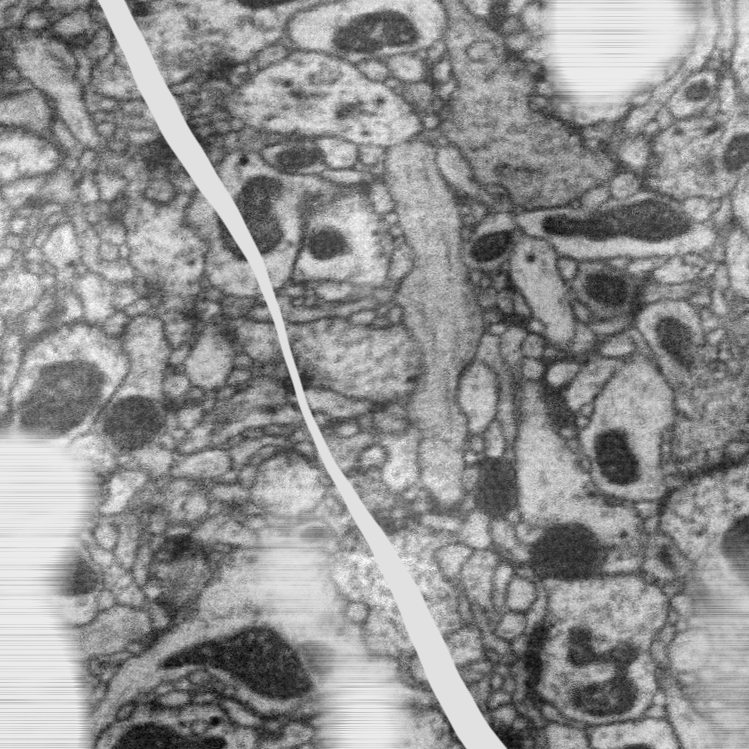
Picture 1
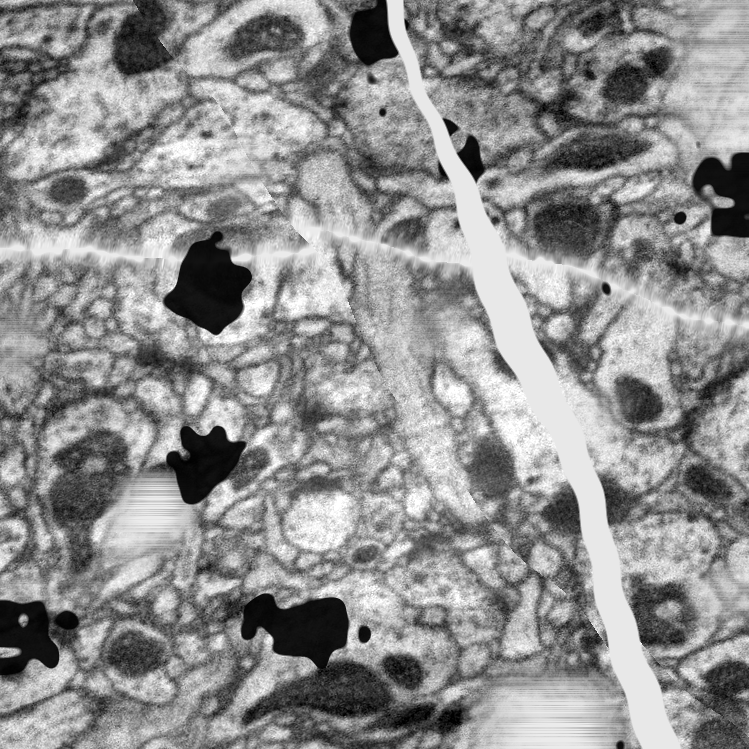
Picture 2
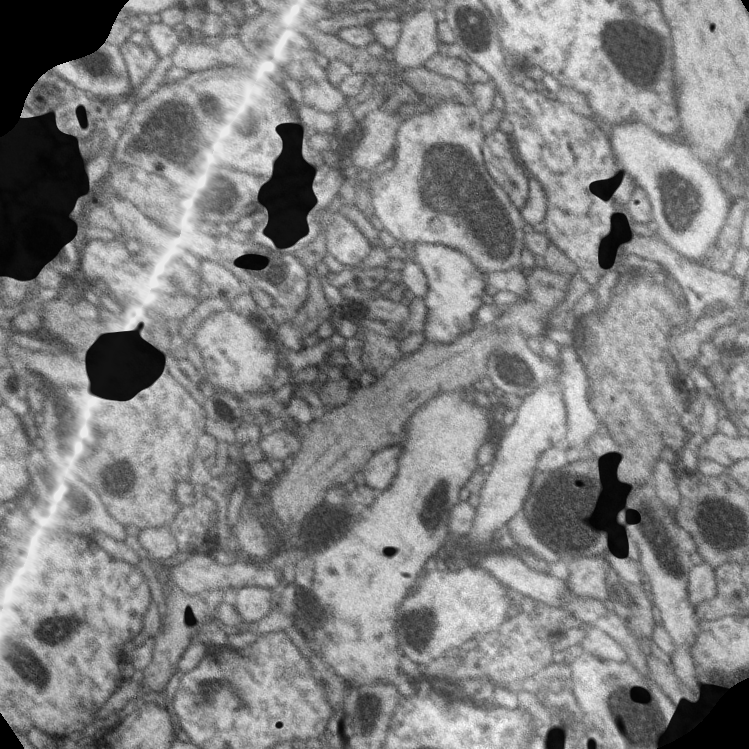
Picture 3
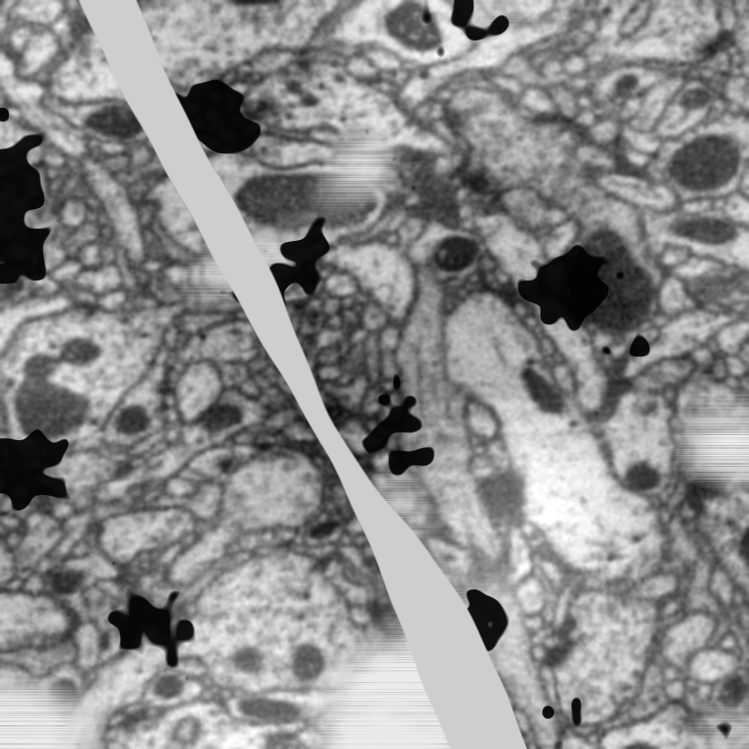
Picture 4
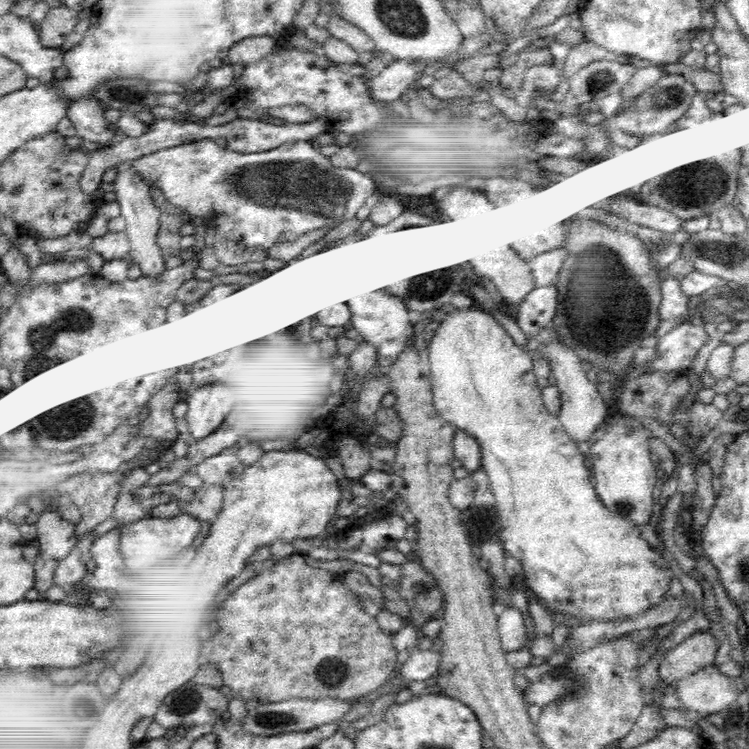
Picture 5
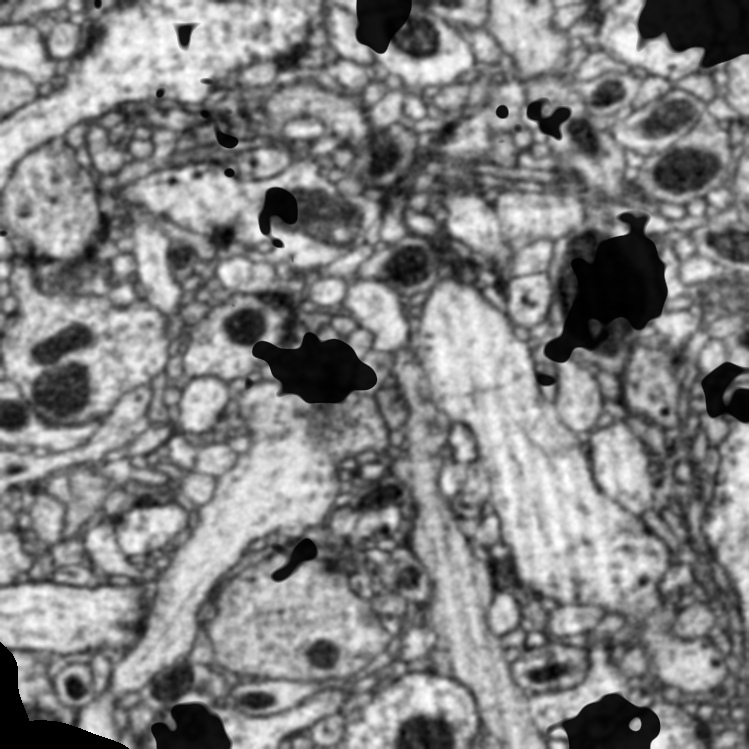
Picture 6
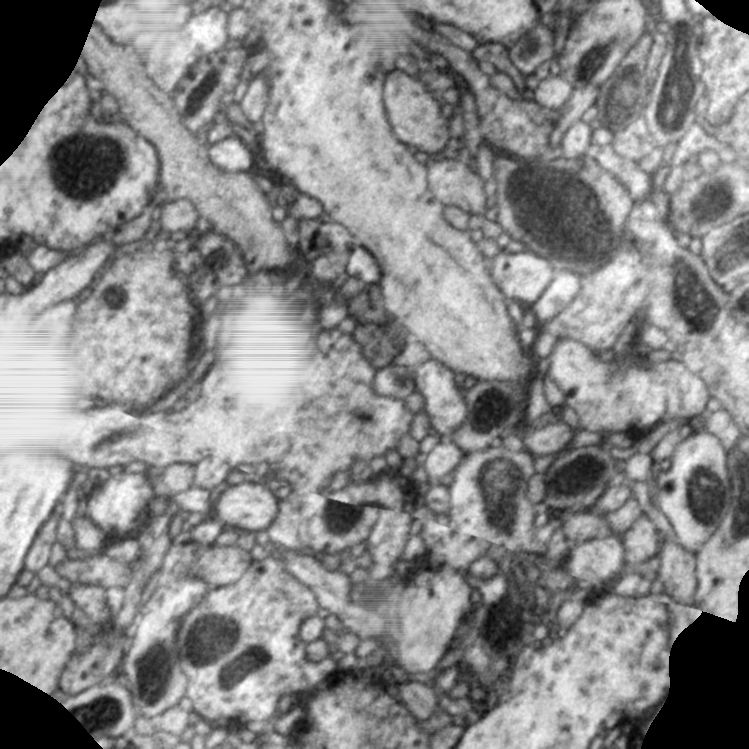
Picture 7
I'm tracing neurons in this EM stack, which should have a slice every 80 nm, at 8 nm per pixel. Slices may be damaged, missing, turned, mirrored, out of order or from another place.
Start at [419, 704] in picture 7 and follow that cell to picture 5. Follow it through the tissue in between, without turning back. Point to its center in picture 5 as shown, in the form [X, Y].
[90, 120]

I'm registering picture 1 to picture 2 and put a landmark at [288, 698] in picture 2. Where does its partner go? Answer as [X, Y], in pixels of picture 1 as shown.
[206, 655]

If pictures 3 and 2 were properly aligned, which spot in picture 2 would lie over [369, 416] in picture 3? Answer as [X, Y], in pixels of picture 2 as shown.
[401, 394]

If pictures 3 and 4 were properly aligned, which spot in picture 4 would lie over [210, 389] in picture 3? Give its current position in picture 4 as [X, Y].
[295, 531]

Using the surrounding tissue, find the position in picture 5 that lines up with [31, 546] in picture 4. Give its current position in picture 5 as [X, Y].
[47, 555]

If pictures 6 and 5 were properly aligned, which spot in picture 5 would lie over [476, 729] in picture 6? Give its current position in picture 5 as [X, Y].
[484, 748]

